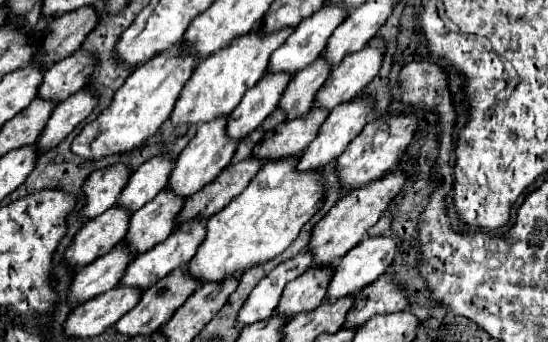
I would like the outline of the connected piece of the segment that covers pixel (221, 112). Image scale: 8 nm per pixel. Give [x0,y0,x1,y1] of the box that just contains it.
[170,30,292,124]

